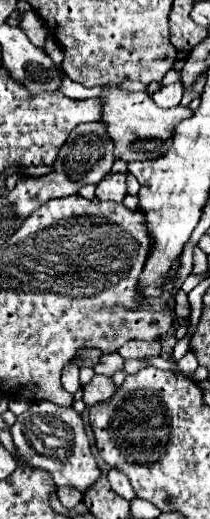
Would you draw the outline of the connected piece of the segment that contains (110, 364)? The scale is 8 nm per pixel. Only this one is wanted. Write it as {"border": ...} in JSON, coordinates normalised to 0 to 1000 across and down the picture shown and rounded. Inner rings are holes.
{"border":[[[548,678],[548,682],[510,682],[510,686],[481,686],[471,697],[452,701],[452,721],[500,721],[500,724],[538,724],[548,717],[586,713],[586,690]]]}

